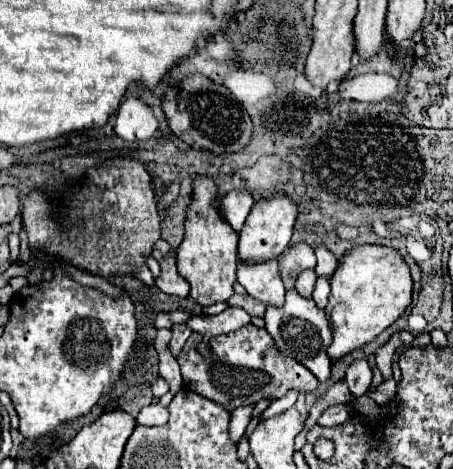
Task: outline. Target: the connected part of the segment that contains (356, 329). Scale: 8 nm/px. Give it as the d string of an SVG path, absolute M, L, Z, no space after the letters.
M366 244L350 250L334 272L334 278L330 278L330 286L332 292L326 312L332 330L332 344L328 346L332 362L374 342L376 336L394 324L412 302L410 270L396 250L384 246Z

